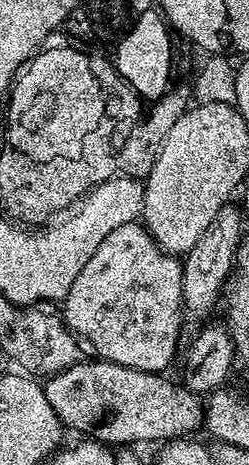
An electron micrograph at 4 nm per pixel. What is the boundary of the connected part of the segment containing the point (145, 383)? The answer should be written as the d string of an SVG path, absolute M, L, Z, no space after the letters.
M94 358L92 362L81 360L60 373L49 375L43 390L65 427L72 427L107 446L134 446L136 442L187 437L205 423L206 406L201 395L166 377L163 373L142 372Z

